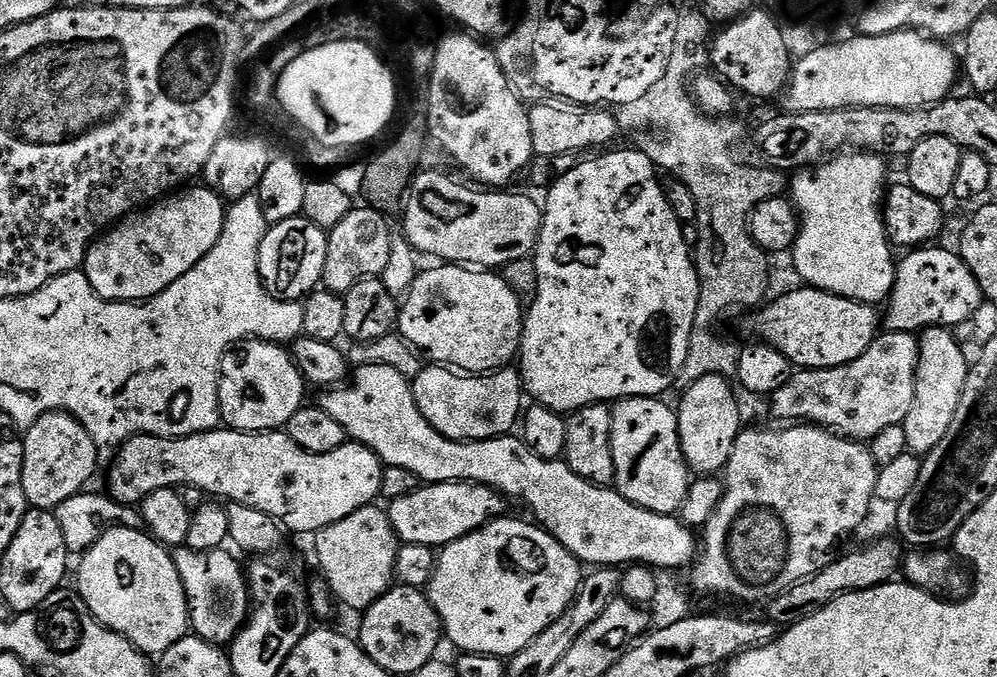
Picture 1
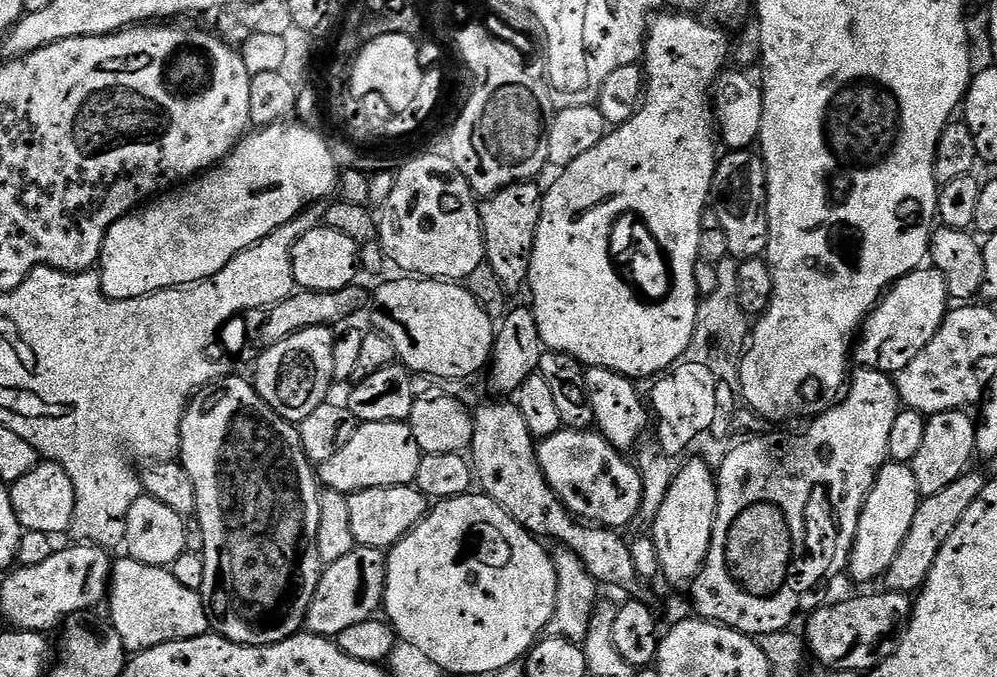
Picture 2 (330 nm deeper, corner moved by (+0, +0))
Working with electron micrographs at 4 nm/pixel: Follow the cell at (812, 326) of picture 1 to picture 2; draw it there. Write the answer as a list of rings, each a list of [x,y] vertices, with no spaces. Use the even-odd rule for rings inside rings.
[[[921,266],[897,280],[881,295],[879,304],[860,325],[854,340],[854,360],[859,367],[895,374],[910,366],[910,361],[938,334],[950,311],[946,278],[937,268]]]

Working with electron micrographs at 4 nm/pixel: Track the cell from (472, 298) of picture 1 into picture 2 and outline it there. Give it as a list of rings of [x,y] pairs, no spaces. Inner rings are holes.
[[[400,278],[404,280],[388,280],[376,293],[371,293],[370,308],[372,304],[372,324],[371,327],[377,332],[381,332],[388,341],[394,346],[396,358],[399,363],[408,369],[409,373],[422,376],[437,376],[438,378],[450,378],[451,380],[467,381],[467,376],[472,376],[475,372],[485,371],[486,365],[491,361],[492,349],[494,347],[494,321],[491,316],[482,310],[482,306],[470,294],[467,287],[460,282],[449,282],[446,280],[434,280],[431,278]]]

